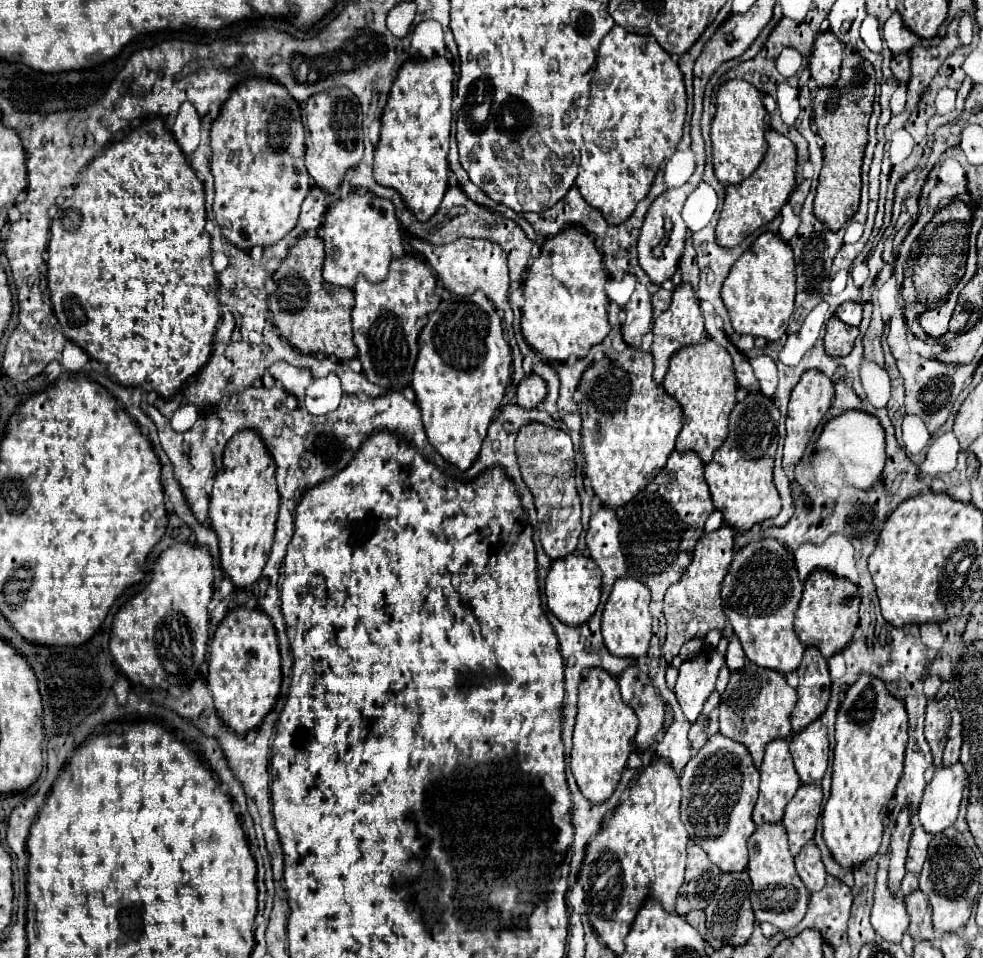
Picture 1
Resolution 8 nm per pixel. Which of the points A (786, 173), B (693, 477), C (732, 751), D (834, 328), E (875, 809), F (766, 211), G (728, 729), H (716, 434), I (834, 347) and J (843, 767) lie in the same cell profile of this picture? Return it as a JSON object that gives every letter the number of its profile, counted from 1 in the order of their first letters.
{"A":1,"B":2,"C":3,"D":4,"E":5,"F":1,"G":6,"H":7,"I":4,"J":5}

